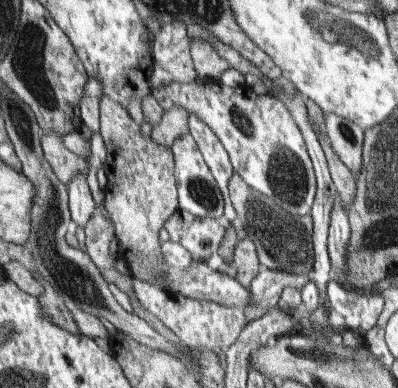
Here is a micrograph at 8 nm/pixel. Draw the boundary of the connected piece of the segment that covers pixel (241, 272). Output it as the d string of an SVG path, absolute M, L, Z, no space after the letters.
M249 238L238 240L233 254L231 272L242 286L248 287L260 270L254 242Z

